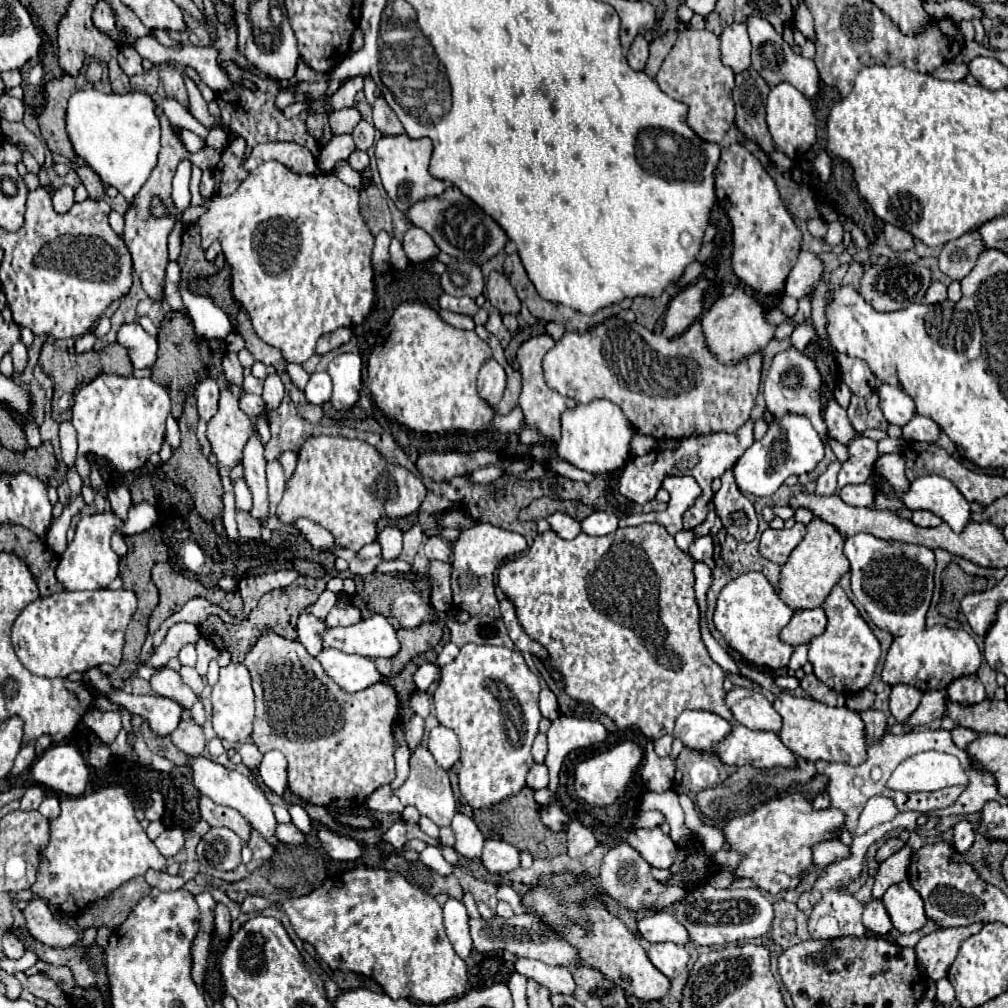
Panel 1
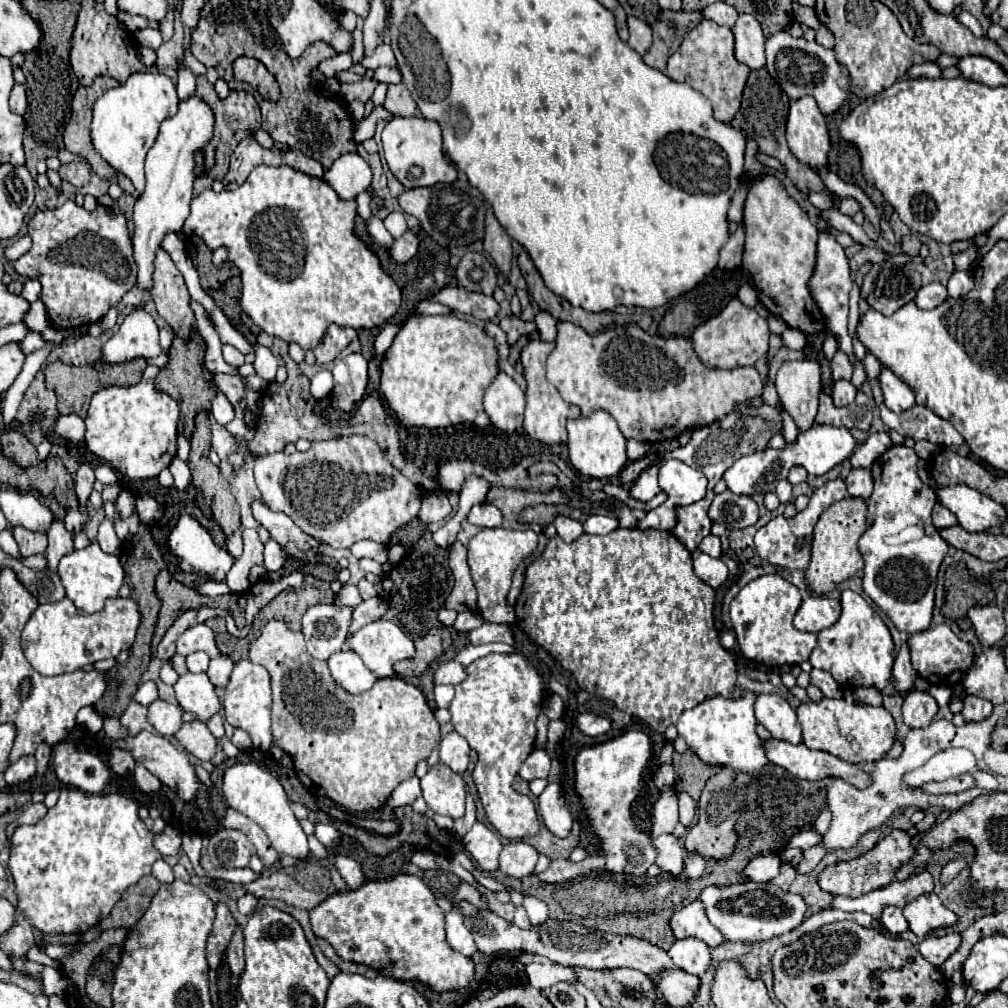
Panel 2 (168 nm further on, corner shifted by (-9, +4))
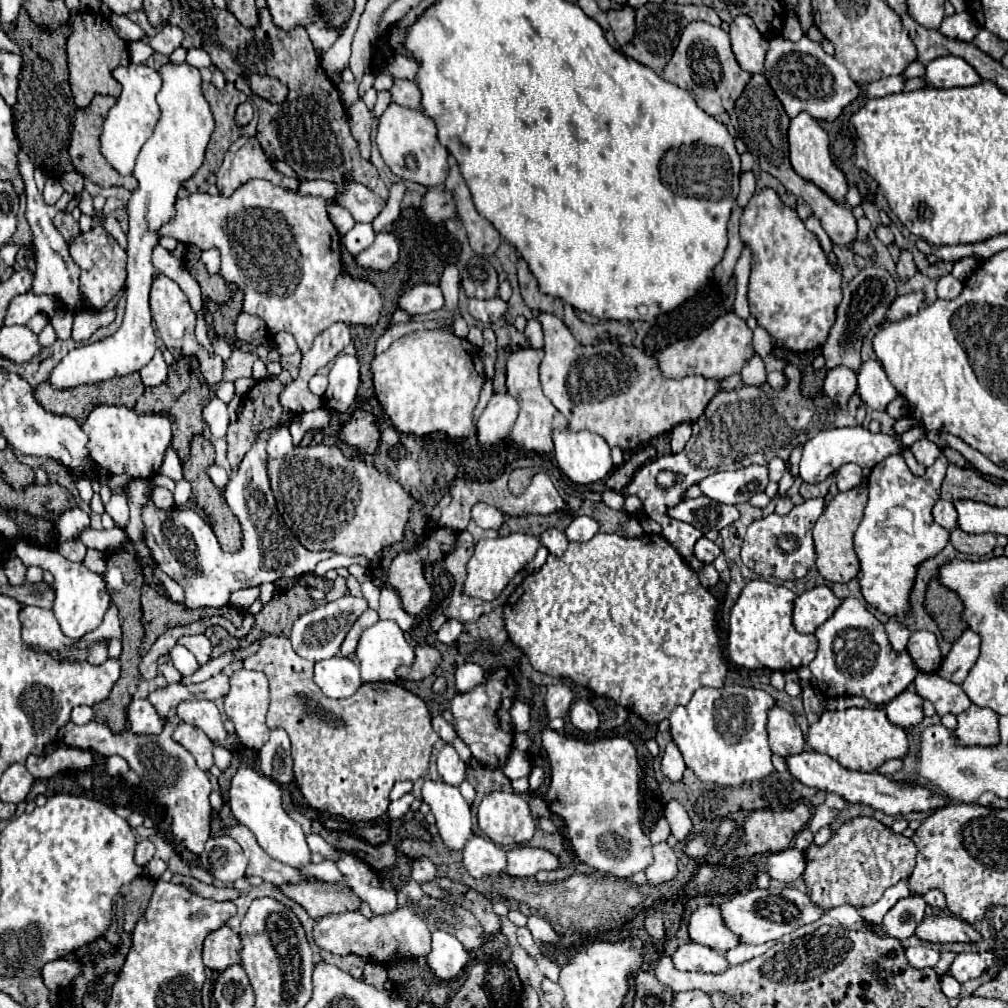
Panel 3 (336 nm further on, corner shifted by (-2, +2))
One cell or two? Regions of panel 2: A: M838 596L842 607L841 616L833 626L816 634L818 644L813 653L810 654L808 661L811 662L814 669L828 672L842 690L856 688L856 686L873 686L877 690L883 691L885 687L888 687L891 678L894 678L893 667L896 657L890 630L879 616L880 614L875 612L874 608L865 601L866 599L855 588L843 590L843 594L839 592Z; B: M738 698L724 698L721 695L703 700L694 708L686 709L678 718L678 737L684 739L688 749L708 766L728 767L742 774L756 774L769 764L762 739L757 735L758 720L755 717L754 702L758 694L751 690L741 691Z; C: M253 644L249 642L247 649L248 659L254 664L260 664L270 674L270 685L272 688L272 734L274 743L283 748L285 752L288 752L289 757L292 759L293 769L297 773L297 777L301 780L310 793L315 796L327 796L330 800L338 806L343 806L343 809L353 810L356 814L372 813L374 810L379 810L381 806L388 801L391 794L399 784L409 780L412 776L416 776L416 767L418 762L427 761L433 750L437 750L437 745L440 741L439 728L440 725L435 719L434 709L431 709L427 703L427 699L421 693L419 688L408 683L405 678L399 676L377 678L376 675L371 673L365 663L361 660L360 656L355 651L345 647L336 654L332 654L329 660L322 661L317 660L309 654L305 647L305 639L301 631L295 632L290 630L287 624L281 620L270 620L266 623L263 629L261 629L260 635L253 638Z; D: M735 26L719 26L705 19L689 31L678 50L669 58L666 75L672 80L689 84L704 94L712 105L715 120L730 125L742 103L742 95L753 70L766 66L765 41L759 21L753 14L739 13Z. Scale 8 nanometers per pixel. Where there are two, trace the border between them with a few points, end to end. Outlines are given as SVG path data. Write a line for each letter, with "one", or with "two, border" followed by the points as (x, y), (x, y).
A: one
B: one
C: two, border (326, 661), (332, 679), (350, 693), (361, 693), (371, 687), (378, 679)
D: two, border (732, 29), (734, 56), (751, 71)

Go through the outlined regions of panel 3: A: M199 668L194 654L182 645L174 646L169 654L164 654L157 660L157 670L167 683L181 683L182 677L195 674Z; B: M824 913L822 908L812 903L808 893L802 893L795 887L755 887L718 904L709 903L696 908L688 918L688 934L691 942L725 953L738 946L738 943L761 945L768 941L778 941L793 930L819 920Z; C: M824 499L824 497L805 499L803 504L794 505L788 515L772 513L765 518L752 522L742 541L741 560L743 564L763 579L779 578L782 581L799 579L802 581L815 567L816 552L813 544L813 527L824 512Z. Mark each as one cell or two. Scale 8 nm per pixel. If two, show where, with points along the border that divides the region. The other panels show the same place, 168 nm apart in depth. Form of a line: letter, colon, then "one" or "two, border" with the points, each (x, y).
A: two, border (169, 654), (171, 662), (183, 676)
B: two, border (718, 904), (718, 914), (722, 922), (741, 942)
C: one

